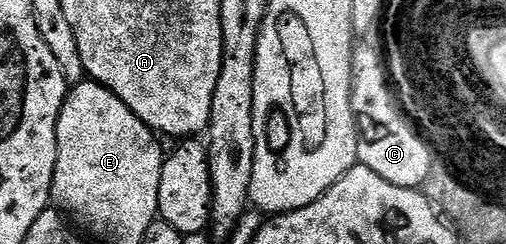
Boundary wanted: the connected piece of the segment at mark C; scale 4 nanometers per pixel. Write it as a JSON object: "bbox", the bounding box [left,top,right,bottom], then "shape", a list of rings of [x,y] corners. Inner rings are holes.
{"bbox":[350,44,432,189],"shape":[[[355,44],[352,63],[354,74],[350,102],[364,134],[364,139],[358,142],[359,162],[396,187],[418,189],[425,186],[432,164],[432,149],[423,134],[408,120],[397,96],[392,92],[383,50],[379,46],[377,49],[374,45]]]}

